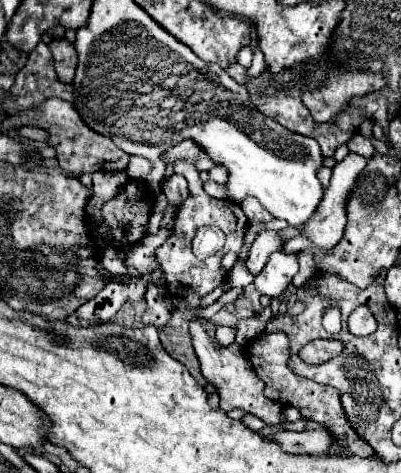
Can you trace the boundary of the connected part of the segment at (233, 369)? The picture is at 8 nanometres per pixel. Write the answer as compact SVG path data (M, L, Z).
M190 319L190 335L192 335L192 343L196 349L196 355L200 359L200 367L202 367L202 375L206 381L214 383L218 387L218 395L220 395L220 409L230 411L234 407L244 409L246 413L258 415L260 419L266 421L266 425L276 425L276 423L284 423L286 429L294 429L294 431L304 431L306 429L306 419L300 419L298 423L288 423L286 419L282 419L280 411L282 407L270 399L266 399L264 391L264 383L258 379L258 375L254 373L242 345L232 343L222 347L216 339L216 325L208 319Z

